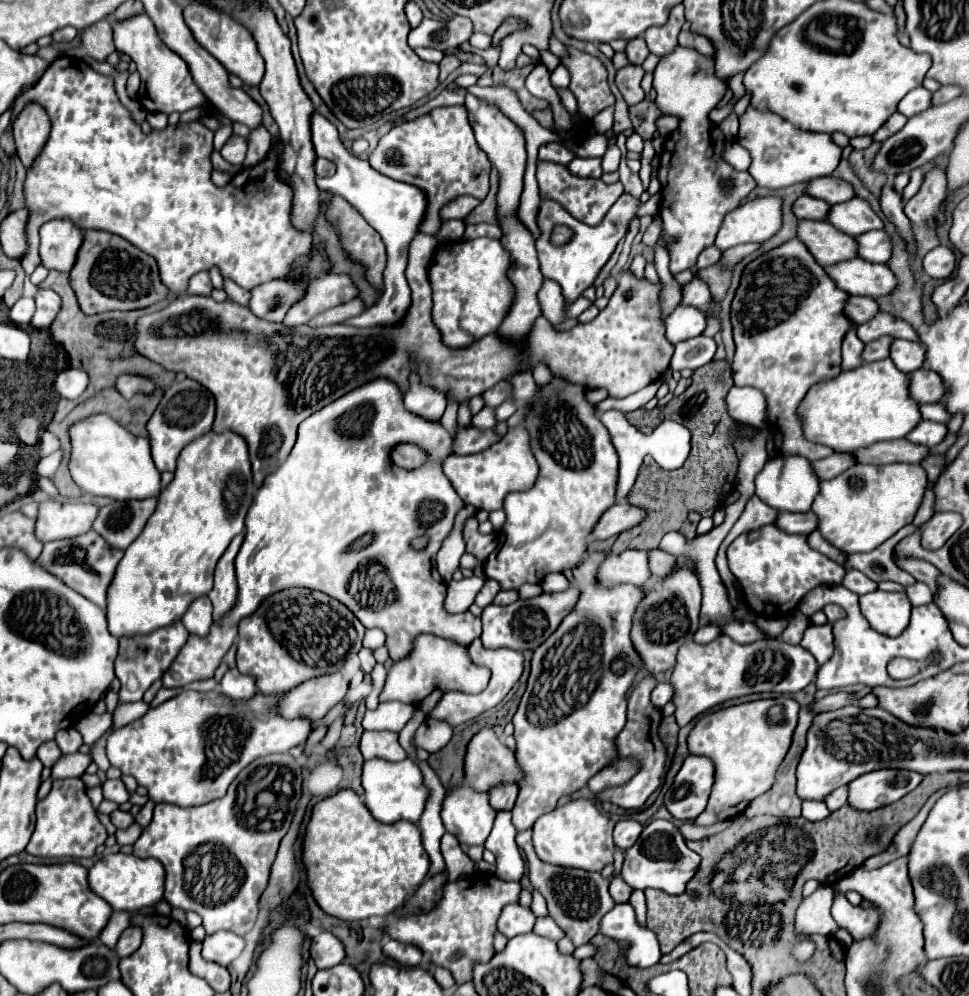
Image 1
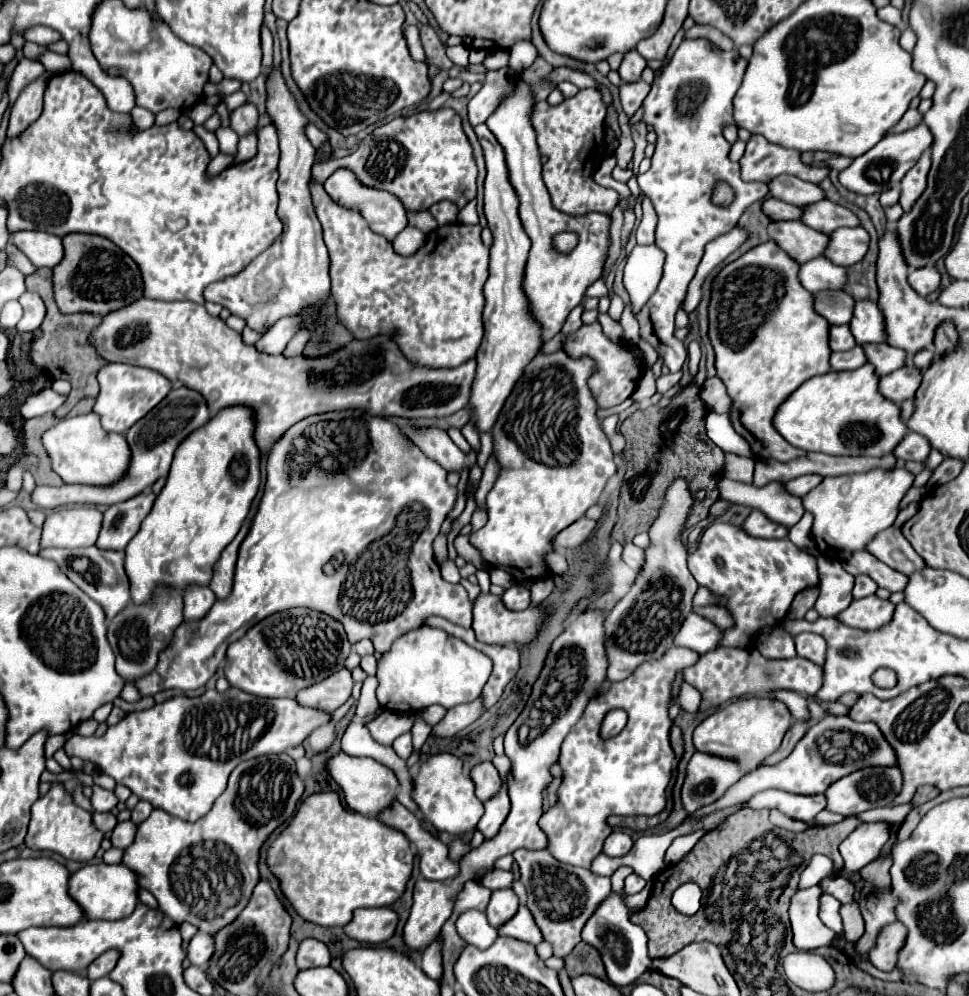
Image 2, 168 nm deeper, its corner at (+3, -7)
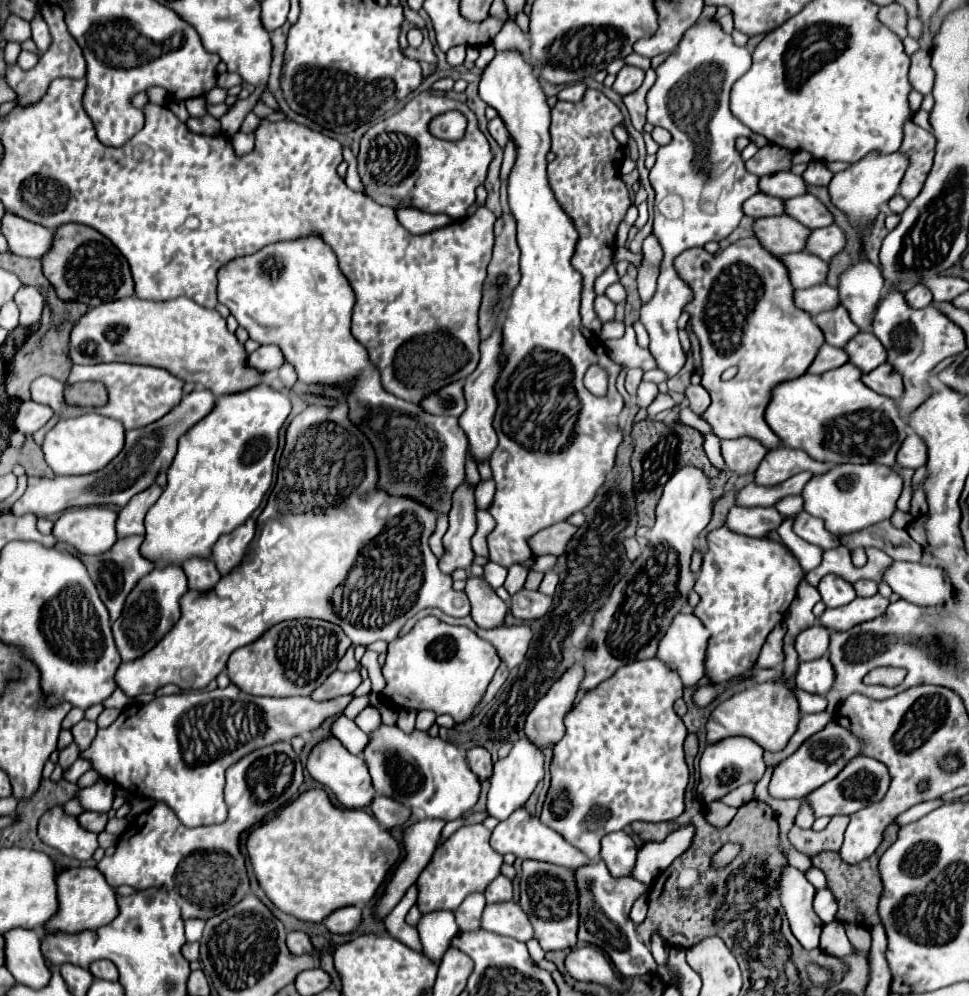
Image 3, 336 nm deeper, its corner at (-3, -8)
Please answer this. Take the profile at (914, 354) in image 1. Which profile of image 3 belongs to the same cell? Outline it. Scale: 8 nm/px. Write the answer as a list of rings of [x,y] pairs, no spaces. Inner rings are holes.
[[[860,332],[858,336],[854,336],[854,340],[850,340],[850,344],[846,344],[844,350],[850,352],[850,362],[864,374],[872,372],[888,360],[886,348],[872,332]]]

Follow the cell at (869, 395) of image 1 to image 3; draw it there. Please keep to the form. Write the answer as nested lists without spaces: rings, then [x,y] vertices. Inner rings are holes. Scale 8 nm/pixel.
[[[854,364],[824,374],[806,374],[774,388],[770,406],[766,408],[768,426],[780,436],[784,446],[808,452],[822,462],[876,462],[884,466],[896,464],[896,452],[906,440],[906,420],[900,416],[898,404],[876,394],[862,382],[862,370]]]

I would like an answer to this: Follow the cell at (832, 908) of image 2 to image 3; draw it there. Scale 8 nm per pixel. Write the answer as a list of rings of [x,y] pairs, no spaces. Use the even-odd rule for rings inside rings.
[[[818,890],[816,892],[816,896],[814,896],[814,908],[816,908],[816,914],[820,916],[820,920],[824,924],[836,920],[838,902],[836,902],[836,898],[834,898],[834,894],[830,890]]]

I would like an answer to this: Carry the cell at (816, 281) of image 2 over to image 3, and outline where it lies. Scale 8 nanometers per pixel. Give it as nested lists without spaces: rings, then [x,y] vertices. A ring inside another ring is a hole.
[[[798,252],[792,256],[782,256],[782,262],[788,266],[794,288],[802,290],[802,288],[826,284],[828,262],[820,260],[818,256],[812,256],[810,252]]]

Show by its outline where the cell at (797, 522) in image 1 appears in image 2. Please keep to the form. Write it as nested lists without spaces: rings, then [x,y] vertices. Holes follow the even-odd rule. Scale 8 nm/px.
[[[752,509],[752,513],[744,519],[742,529],[748,531],[752,537],[772,537],[772,539],[782,539],[788,535],[788,529],[784,525],[778,525],[770,521],[762,511]]]

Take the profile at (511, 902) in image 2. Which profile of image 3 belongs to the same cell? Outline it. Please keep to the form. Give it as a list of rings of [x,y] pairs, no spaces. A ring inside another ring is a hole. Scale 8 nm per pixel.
[[[498,876],[498,880],[494,880],[494,884],[490,884],[490,888],[486,888],[484,896],[486,896],[486,902],[488,902],[488,904],[510,902],[510,900],[514,898],[512,882],[510,882],[506,876]]]

